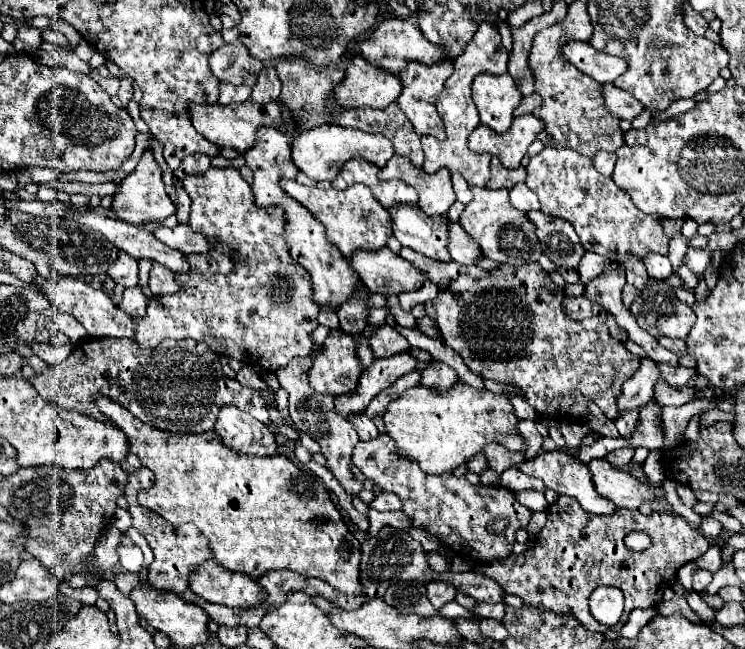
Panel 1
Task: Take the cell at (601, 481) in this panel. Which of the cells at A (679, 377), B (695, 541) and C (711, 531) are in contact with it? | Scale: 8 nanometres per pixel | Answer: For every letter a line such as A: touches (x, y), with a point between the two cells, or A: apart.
A: apart
B: touches (627, 508)
C: apart

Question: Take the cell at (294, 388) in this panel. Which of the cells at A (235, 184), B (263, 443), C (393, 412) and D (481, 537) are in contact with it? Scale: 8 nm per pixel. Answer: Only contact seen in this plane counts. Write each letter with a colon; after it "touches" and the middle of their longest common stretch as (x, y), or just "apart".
A: touches (292, 361)
B: apart
C: apart
D: touches (351, 456)

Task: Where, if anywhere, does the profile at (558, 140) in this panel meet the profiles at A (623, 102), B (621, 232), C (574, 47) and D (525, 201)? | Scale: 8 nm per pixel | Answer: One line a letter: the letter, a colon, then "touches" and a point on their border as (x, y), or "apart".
A: touches (606, 107)
B: touches (571, 149)
C: touches (571, 64)
D: apart

